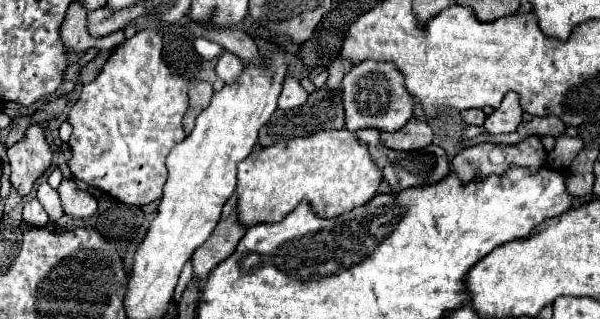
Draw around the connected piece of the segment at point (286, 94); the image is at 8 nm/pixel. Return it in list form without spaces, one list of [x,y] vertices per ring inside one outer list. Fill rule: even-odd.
[[[287,77],[283,83],[283,91],[279,95],[279,109],[295,109],[305,105],[307,101],[307,91],[301,87],[301,83],[293,77]]]

